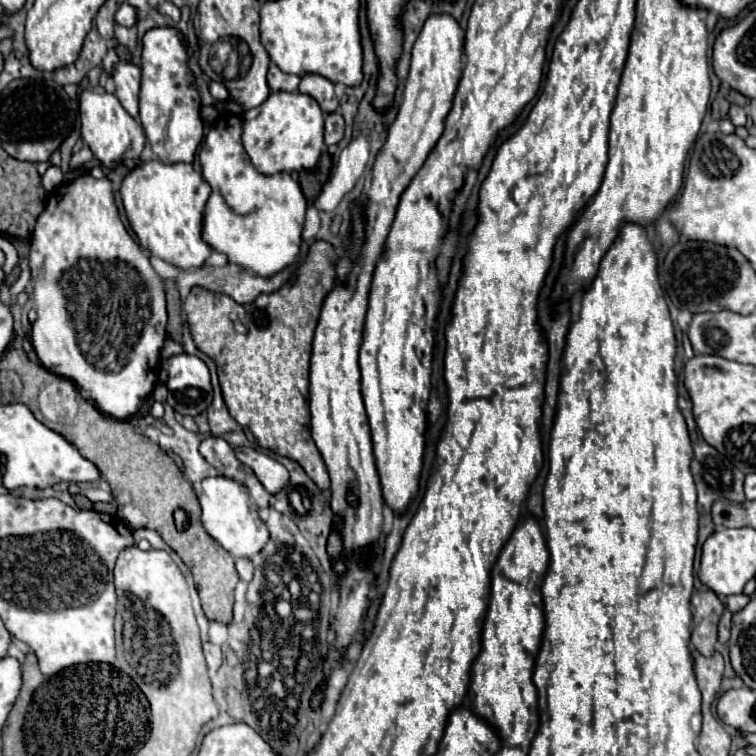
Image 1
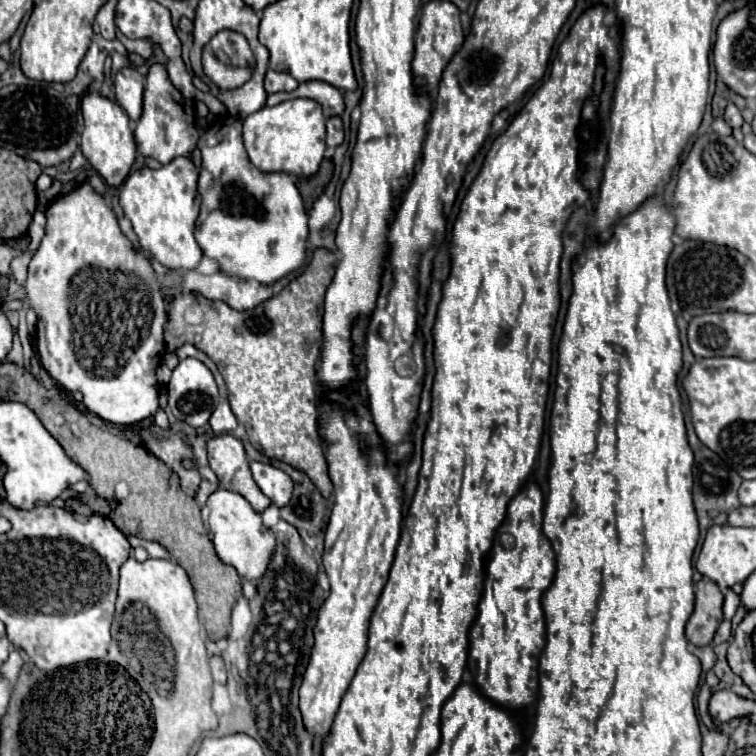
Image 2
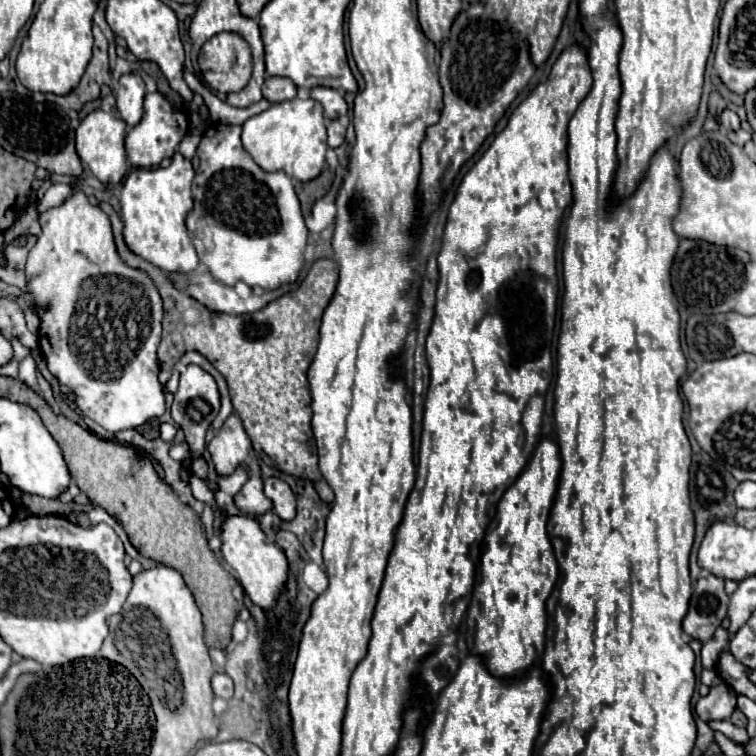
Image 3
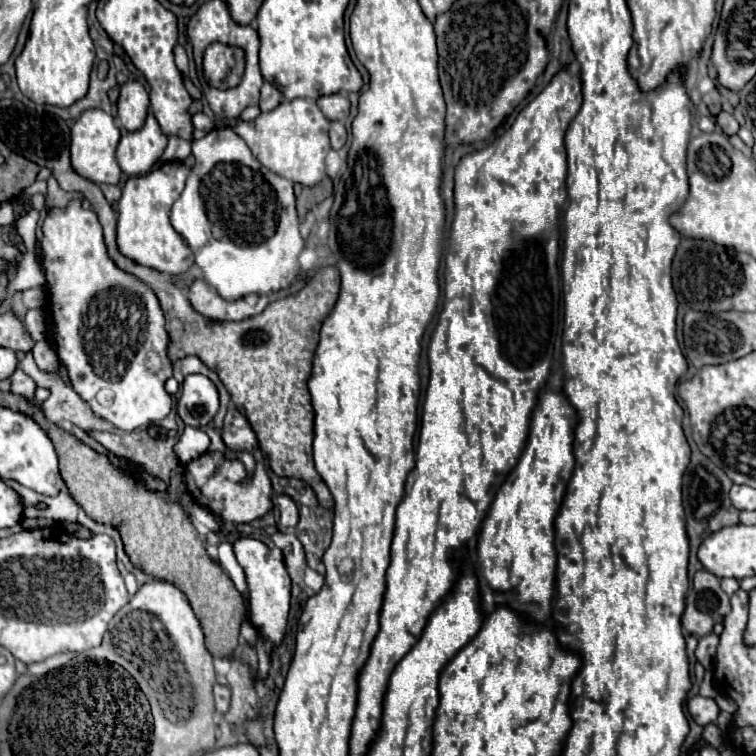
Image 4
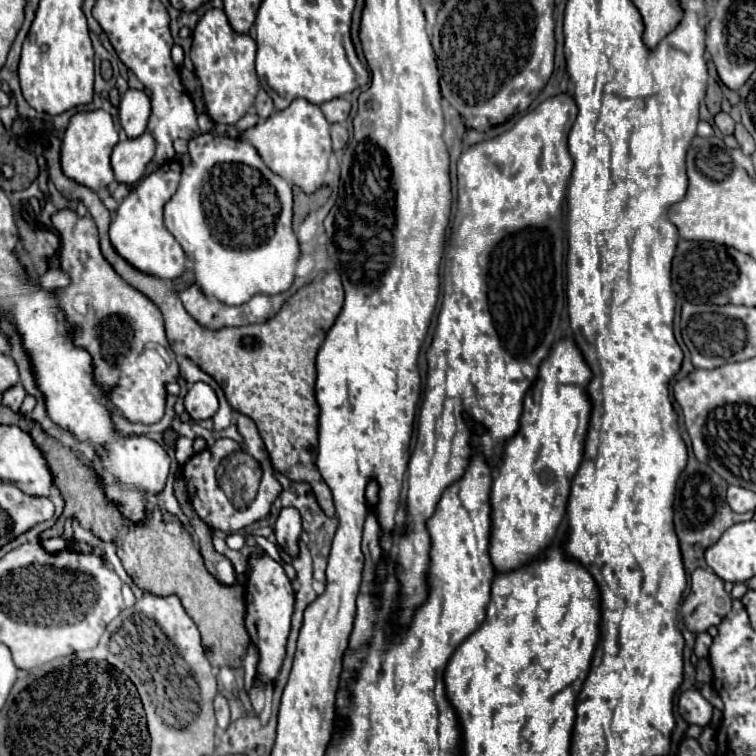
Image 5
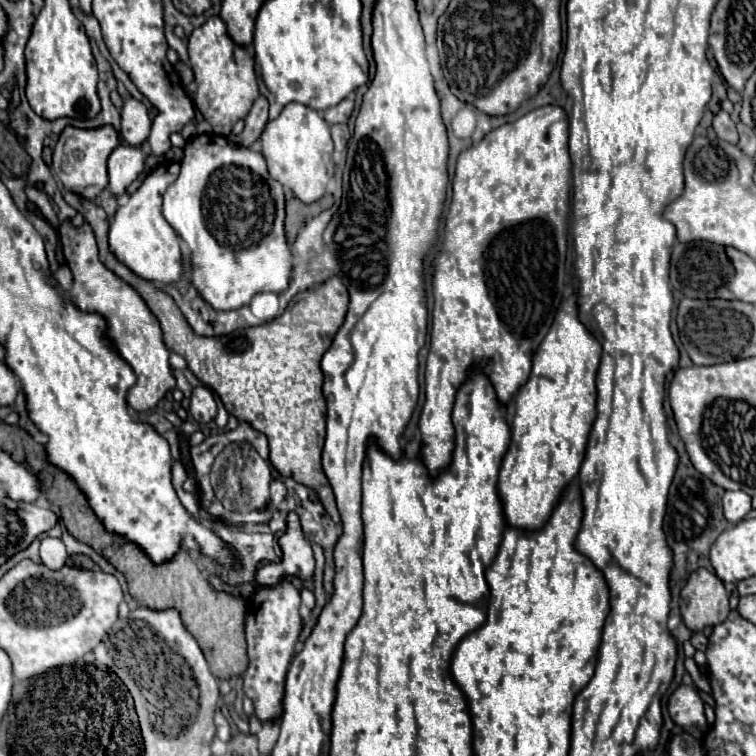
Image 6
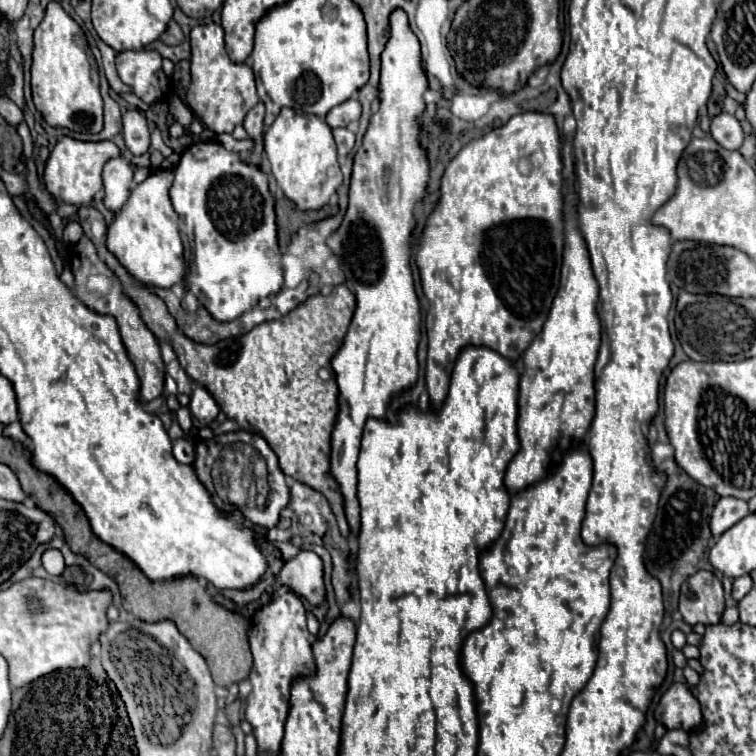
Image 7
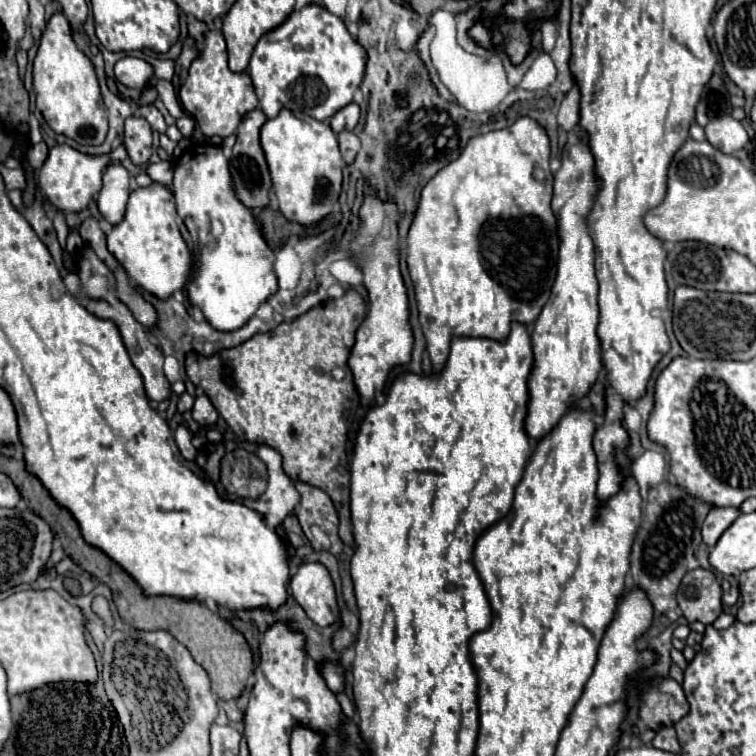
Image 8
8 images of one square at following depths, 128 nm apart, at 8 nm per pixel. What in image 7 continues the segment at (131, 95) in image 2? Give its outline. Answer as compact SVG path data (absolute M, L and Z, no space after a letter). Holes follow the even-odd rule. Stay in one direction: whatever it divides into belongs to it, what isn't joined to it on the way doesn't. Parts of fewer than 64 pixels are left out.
M126 110L122 116L122 124L124 124L124 142L128 146L128 150L138 156L148 152L150 148L150 132L148 132L148 122L146 116L140 110Z

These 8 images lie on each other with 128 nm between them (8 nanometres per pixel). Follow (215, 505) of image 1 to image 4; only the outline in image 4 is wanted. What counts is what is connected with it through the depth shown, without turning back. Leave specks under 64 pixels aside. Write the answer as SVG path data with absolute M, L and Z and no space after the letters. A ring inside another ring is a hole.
M240 536L232 542L234 556L238 564L246 572L248 588L250 588L250 622L262 632L262 636L268 636L272 646L278 646L284 638L286 622L288 622L288 610L290 610L290 576L286 572L284 562L262 542L250 536Z

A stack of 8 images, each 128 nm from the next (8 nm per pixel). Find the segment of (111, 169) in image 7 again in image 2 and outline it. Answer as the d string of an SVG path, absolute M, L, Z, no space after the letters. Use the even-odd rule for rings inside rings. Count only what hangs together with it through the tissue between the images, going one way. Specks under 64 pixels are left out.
M154 62L148 70L144 86L144 108L134 130L134 138L138 152L142 156L156 158L160 164L168 164L178 156L190 156L190 152L196 148L198 130L194 126L194 104L186 100L178 88L174 88L162 62Z

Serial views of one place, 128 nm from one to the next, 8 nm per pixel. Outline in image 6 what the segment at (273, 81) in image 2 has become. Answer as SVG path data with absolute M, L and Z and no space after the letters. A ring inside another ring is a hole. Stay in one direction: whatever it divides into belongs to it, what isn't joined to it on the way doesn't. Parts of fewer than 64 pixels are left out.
M258 96L250 114L246 116L246 126L244 126L242 134L238 134L238 136L232 134L230 140L236 146L252 146L260 138L266 122L268 122L268 100L264 96Z

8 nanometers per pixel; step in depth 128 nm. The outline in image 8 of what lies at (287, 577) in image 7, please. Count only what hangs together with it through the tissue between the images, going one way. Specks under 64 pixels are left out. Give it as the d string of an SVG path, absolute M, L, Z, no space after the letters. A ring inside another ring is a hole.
M320 562L300 564L290 578L290 592L318 626L330 626L338 618L334 584Z

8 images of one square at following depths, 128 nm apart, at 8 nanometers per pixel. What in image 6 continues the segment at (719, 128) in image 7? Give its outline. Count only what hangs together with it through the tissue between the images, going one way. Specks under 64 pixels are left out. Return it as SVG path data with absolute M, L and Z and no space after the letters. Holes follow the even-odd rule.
M720 110L716 116L714 116L714 122L712 122L712 128L716 130L718 138L730 142L730 144L736 144L738 142L738 134L736 134L736 124L732 122L730 114Z

